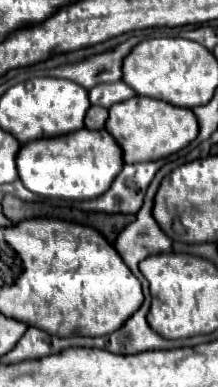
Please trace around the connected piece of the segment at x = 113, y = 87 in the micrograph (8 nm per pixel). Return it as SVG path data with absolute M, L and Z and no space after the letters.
M122 80L114 82L114 84L100 84L90 90L90 102L94 106L104 106L104 108L110 108L112 104L130 100L132 96L136 96L136 92Z

